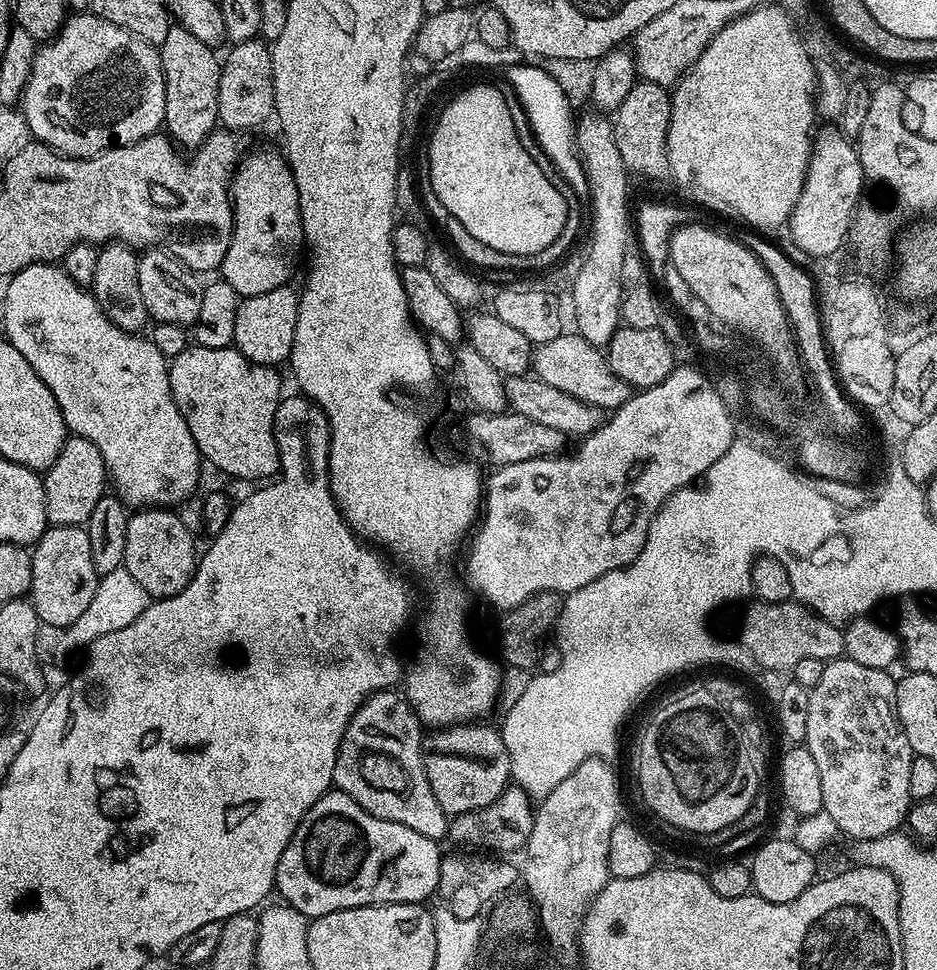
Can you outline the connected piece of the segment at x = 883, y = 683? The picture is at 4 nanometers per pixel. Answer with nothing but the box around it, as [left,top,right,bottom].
[804,658,914,841]

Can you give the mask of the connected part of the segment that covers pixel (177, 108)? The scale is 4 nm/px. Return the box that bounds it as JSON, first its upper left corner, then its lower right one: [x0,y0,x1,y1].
[158,26,221,150]

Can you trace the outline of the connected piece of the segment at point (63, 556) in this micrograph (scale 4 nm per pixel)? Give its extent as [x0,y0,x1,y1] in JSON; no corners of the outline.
[30,526,98,630]

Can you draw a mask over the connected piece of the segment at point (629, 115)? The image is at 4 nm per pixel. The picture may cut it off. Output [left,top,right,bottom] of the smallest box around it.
[611,80,671,180]

